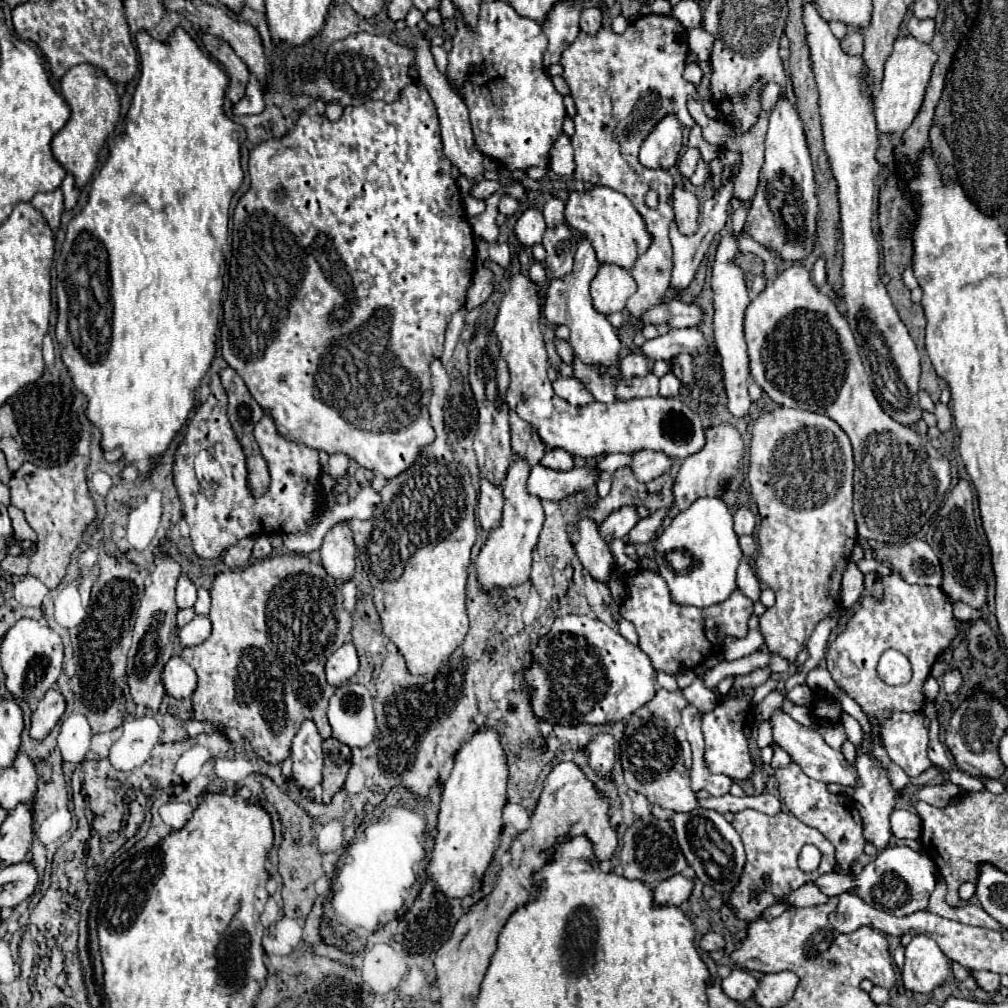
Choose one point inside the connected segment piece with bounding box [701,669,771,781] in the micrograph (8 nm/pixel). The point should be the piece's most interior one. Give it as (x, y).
(726, 751)

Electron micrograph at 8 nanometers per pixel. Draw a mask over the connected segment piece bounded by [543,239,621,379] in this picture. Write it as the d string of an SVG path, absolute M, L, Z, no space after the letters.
M581 239L577 253L575 253L573 271L561 279L551 281L551 285L547 289L545 305L543 305L543 315L553 325L569 327L569 331L571 331L569 343L573 347L575 357L579 357L587 365L607 369L607 375L617 379L619 377L619 357L621 357L619 337L617 337L617 331L613 329L613 325L607 321L607 317L603 317L603 313L595 311L595 307L591 305L591 295L589 295L589 283L595 277L597 269L599 269L599 261L595 257L593 247L589 245L587 239Z

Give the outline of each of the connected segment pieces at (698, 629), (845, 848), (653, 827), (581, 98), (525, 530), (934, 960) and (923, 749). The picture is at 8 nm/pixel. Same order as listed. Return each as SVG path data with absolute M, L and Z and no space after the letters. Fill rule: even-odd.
M637 571L627 577L627 597L621 607L621 617L635 625L639 647L649 655L655 669L677 675L681 669L693 669L703 659L711 657L721 647L723 635L745 637L747 619L753 613L753 601L737 591L723 603L699 609L691 605L675 605L663 577L653 571Z
M791 761L787 767L775 769L775 779L779 783L779 795L787 809L801 819L805 825L817 827L819 831L825 831L825 837L835 845L835 857L837 857L837 873L851 875L853 865L863 855L865 839L863 839L863 827L859 811L855 809L855 801L845 793L829 793L827 785L821 781L815 781L803 773L803 769Z
M655 817L649 819L637 819L623 837L623 847L621 847L621 867L623 867L623 877L627 879L637 879L643 881L649 887L655 887L659 881L665 881L667 877L673 877L675 873L681 873L687 867L687 861L677 845L673 827L669 821L657 823Z
M643 15L643 17L635 19L633 23L629 23L629 27L625 29L623 35L621 35L621 33L615 33L615 31L613 31L611 27L607 27L607 25L601 25L601 29L599 29L595 35L589 35L589 33L583 33L583 31L581 31L579 37L569 45L569 49L563 53L563 57L561 57L561 61L559 61L559 63L563 65L563 79L567 81L567 85L569 85L569 89L571 89L571 97L573 97L575 107L577 107L577 117L573 119L573 121L575 121L575 135L571 137L571 141L573 141L573 153L575 153L575 179L587 181L587 183L593 183L593 185L611 187L611 189L623 193L623 195L635 205L635 209L639 211L639 215L643 217L643 221L645 221L645 225L647 225L647 233L651 233L651 239L653 239L651 245L649 245L649 249L647 249L647 251L639 257L639 261L635 261L635 265L631 267L631 275L633 275L635 281L637 281L637 291L629 297L629 301L627 301L627 305L625 305L625 309L627 309L631 315L641 315L641 313L647 311L649 307L661 303L663 297L665 297L665 291L669 289L669 279L671 279L671 269L673 269L673 249L671 249L671 239L669 239L669 225L671 225L673 219L675 219L675 213L673 213L673 209L671 209L671 189L675 187L675 181L673 181L673 177L671 177L667 171L651 171L651 169L643 167L643 165L639 163L639 159L637 159L637 153L639 153L641 143L647 139L647 133L651 133L651 129L653 129L663 117L667 117L667 115L675 115L675 117L679 119L679 123L685 125L685 127L693 127L693 125L695 125L693 117L691 117L689 111L687 111L687 97L699 99L699 95L697 95L697 87L695 87L693 83L687 83L687 81L683 79L683 67L685 67L687 51L689 51L687 31L683 29L683 25L679 25L679 21L675 21L671 15ZM649 189L657 191L657 195L659 195L659 205L657 205L657 209L651 209L651 207L645 205L645 193L647 193Z
M519 457L511 463L507 479L503 481L503 521L497 529L493 529L475 561L477 581L483 593L493 593L497 589L513 589L517 585L523 585L529 581L531 573L531 553L537 545L537 537L543 527L543 509L541 499L535 495L529 495L525 491L525 483L529 477L529 465Z
M913 935L905 947L903 983L911 991L931 993L943 985L951 971L951 963L939 949L939 945L927 935Z
M895 711L883 725L879 725L881 743L893 763L897 763L909 777L923 773L931 761L927 757L929 731L923 725L925 715Z

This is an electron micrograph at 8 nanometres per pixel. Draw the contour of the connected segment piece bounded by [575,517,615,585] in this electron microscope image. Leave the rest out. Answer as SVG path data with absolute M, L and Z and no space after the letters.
M593 519L579 521L579 541L575 543L575 553L583 563L583 569L599 583L609 583L615 559L609 551L609 545L601 539L597 523Z

